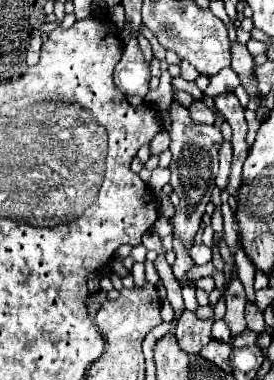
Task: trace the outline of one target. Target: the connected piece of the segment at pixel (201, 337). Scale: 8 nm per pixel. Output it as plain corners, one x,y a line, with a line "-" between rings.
183,311
177,327
175,327
175,339
179,343
179,347
187,353
199,353
203,345
209,343
211,339
211,325
213,325
213,317
211,321
201,321
197,317
193,317
193,313

